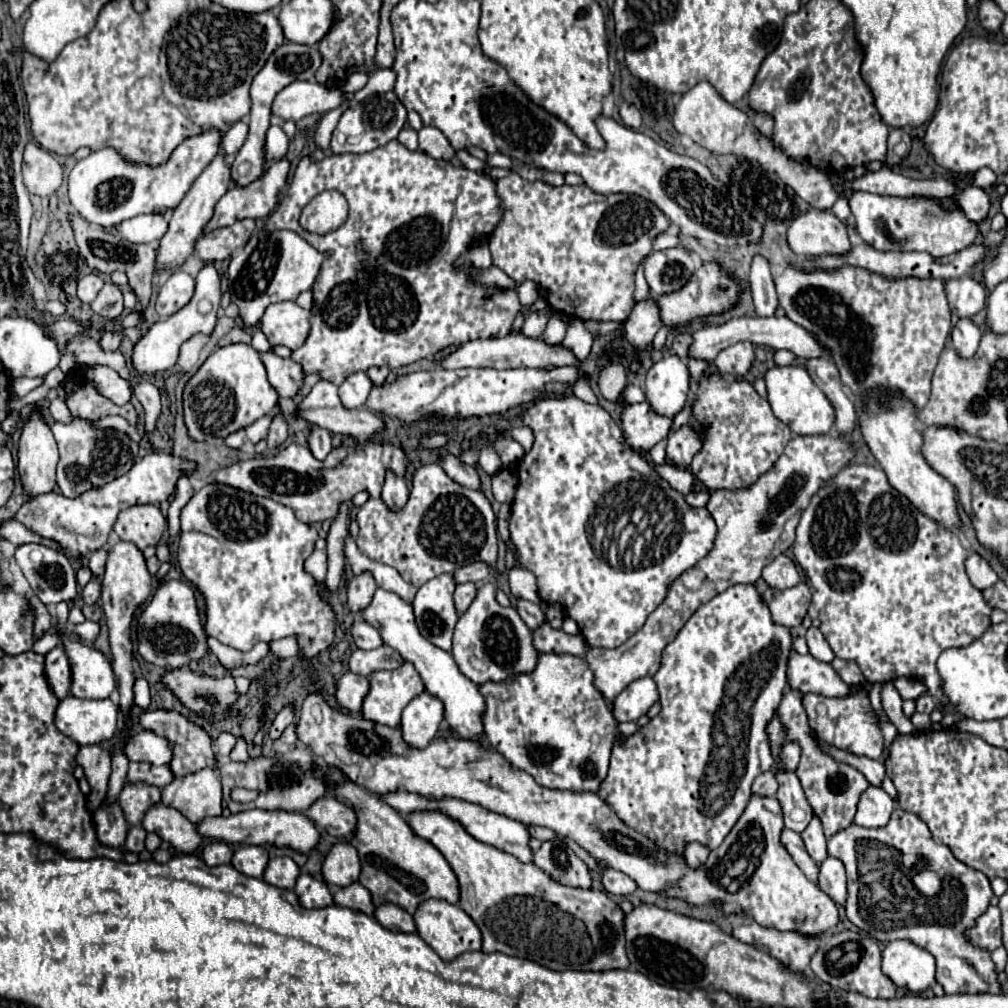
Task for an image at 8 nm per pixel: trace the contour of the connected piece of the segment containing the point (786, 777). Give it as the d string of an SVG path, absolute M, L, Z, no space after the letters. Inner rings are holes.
M776 772L776 774L778 774L776 780L780 784L776 798L784 812L784 826L794 832L804 832L814 812L802 792L800 780L796 778L794 772Z

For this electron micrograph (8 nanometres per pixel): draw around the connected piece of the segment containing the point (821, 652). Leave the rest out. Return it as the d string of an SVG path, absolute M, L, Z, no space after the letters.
M808 628L806 632L806 640L808 640L808 648L810 654L820 660L820 662L832 662L834 660L834 652L830 648L830 644L826 644L826 638L822 636L822 632L818 628Z

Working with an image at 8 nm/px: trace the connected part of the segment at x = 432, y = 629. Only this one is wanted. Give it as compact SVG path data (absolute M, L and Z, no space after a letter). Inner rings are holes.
M442 574L428 580L412 602L416 626L420 634L434 646L448 650L452 648L454 624L458 622L458 612L454 608L454 578L452 574Z

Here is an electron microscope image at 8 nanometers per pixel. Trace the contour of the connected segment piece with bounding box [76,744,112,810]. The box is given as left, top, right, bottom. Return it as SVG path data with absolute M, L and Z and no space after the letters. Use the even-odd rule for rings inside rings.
M98 744L94 746L82 746L76 762L84 768L84 774L92 786L92 794L88 796L88 808L96 810L102 800L106 798L106 788L108 788L108 780L110 780L110 752Z

